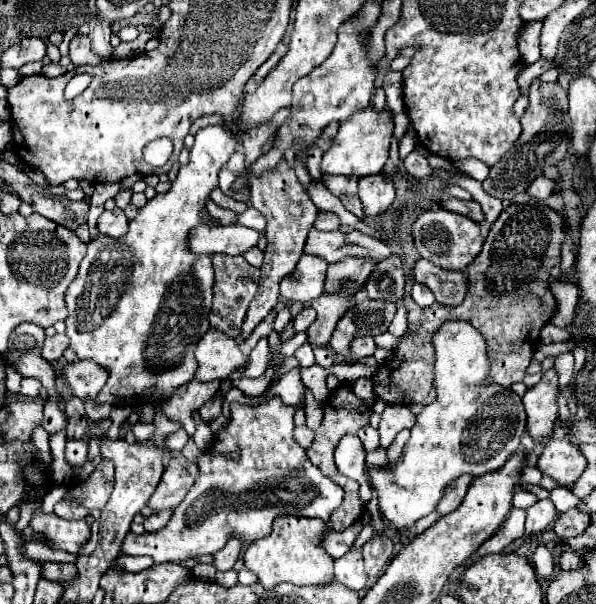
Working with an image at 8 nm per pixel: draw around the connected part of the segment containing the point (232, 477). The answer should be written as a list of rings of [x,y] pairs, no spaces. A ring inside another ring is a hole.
[[[270,398],[256,406],[246,406],[240,402],[232,402],[232,418],[230,424],[216,432],[208,450],[198,458],[200,476],[196,484],[190,488],[182,504],[176,508],[170,522],[158,532],[134,534],[128,532],[124,540],[124,552],[130,556],[152,556],[156,564],[160,562],[184,562],[194,556],[214,554],[218,548],[226,544],[230,536],[242,536],[244,542],[254,542],[270,534],[272,518],[282,514],[294,516],[314,516],[322,520],[330,520],[334,508],[342,502],[342,488],[334,484],[330,478],[322,476],[322,472],[308,460],[306,450],[294,440],[294,412],[296,408],[286,406],[280,398]],[[228,452],[240,452],[238,460],[228,458]]]

